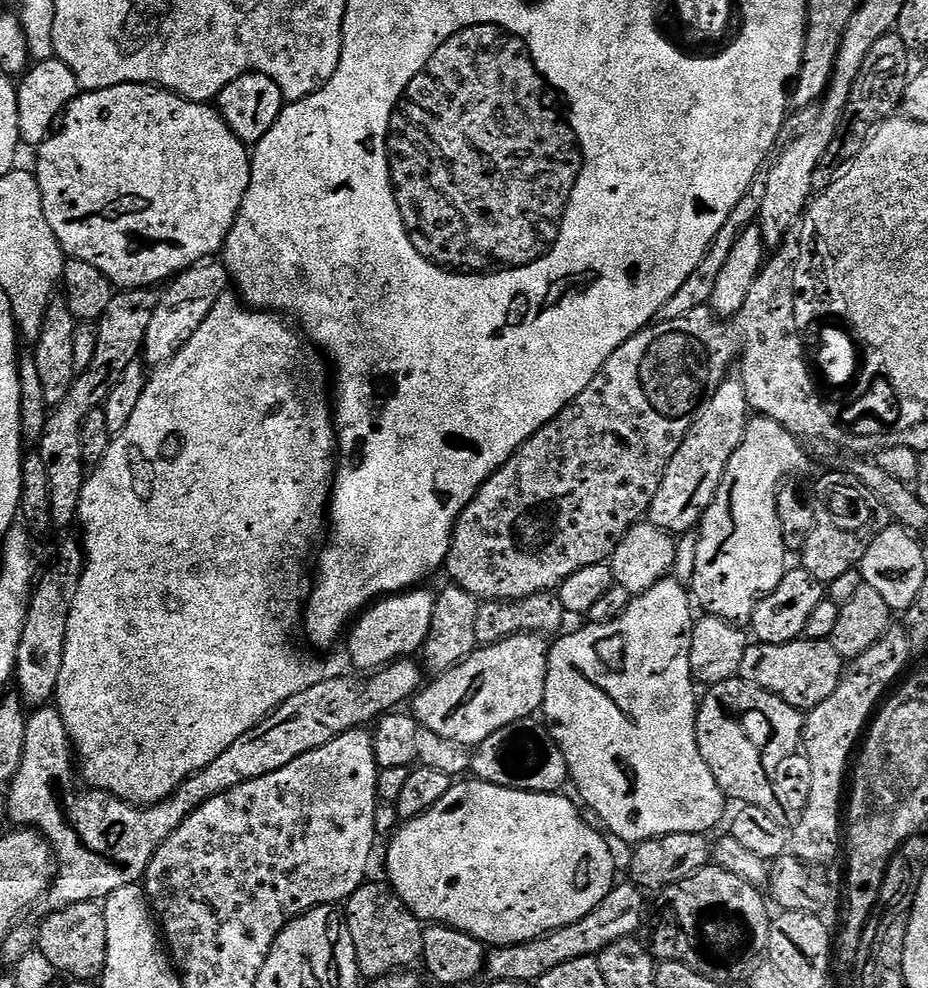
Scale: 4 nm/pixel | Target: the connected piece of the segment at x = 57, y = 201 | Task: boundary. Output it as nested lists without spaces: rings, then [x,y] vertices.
[[[119,84],[97,92],[77,95],[63,113],[62,123],[43,144],[39,145],[38,152],[40,161],[37,162],[36,168],[34,167],[34,175],[42,190],[42,206],[46,222],[50,222],[50,230],[54,230],[61,248],[71,259],[98,266],[98,270],[102,270],[102,274],[106,274],[120,290],[163,285],[185,272],[187,268],[203,264],[209,258],[215,257],[223,249],[226,238],[238,218],[242,198],[246,198],[246,190],[252,177],[249,145],[243,144],[234,134],[234,130],[226,126],[219,111],[211,103],[188,100],[177,92],[169,92],[167,88],[154,84]]]

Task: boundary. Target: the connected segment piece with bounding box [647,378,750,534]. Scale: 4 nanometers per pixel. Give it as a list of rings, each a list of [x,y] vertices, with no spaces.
[[[729,378],[724,380],[712,391],[712,396],[702,407],[698,410],[698,414],[694,418],[694,422],[690,426],[690,430],[686,434],[686,438],[682,438],[682,446],[678,446],[678,450],[674,454],[674,458],[670,458],[670,466],[666,466],[666,474],[662,474],[662,482],[658,486],[658,494],[654,494],[654,502],[648,507],[647,519],[654,526],[658,526],[663,530],[663,532],[669,534],[683,534],[686,532],[693,531],[699,525],[700,521],[704,518],[704,511],[714,502],[716,497],[716,491],[718,486],[722,482],[724,477],[724,471],[726,466],[730,462],[730,458],[734,454],[734,450],[738,450],[738,446],[742,446],[742,438],[746,434],[746,426],[750,419],[750,409],[748,407],[748,395],[744,389],[744,384],[738,378]]]

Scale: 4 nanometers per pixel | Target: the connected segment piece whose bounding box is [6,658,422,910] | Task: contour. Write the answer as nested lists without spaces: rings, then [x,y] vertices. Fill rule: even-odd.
[[[401,658],[379,670],[373,671],[369,680],[355,684],[352,680],[332,680],[325,678],[314,686],[294,694],[284,704],[279,704],[268,717],[258,726],[246,730],[226,754],[218,754],[210,766],[201,772],[196,772],[189,780],[182,782],[173,796],[166,797],[162,802],[151,806],[137,806],[119,800],[111,792],[103,788],[82,786],[78,779],[78,761],[74,755],[72,739],[68,737],[66,722],[62,722],[60,711],[55,706],[45,706],[27,713],[26,742],[23,743],[21,765],[17,773],[7,785],[8,789],[8,816],[13,825],[22,828],[34,828],[43,834],[52,845],[54,853],[54,875],[52,886],[46,893],[46,904],[49,909],[65,908],[71,904],[91,904],[108,899],[114,890],[121,886],[141,883],[145,879],[145,872],[154,858],[154,854],[162,846],[162,842],[198,806],[202,806],[210,798],[223,792],[229,792],[247,780],[257,780],[266,774],[274,774],[274,770],[282,770],[282,766],[290,766],[300,755],[308,751],[317,750],[326,746],[331,739],[352,728],[368,726],[377,718],[401,707],[400,704],[411,701],[422,687],[422,668],[415,659]]]

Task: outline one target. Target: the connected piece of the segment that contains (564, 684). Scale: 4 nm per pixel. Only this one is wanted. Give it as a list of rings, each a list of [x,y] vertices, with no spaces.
[[[665,578],[650,586],[650,590],[646,590],[642,595],[631,597],[626,610],[622,610],[618,618],[597,624],[585,623],[584,628],[578,629],[577,632],[572,632],[569,636],[561,635],[561,640],[551,645],[548,654],[548,677],[542,705],[543,723],[554,742],[558,742],[558,750],[562,750],[562,755],[566,758],[569,777],[578,786],[578,791],[584,799],[583,807],[592,811],[605,824],[603,827],[609,833],[625,839],[633,846],[670,834],[711,833],[711,828],[716,824],[716,816],[723,814],[724,804],[726,805],[724,793],[717,789],[714,778],[708,775],[708,767],[696,741],[698,688],[690,670],[690,638],[694,623],[692,608],[694,609],[694,600],[689,589],[674,578]]]

